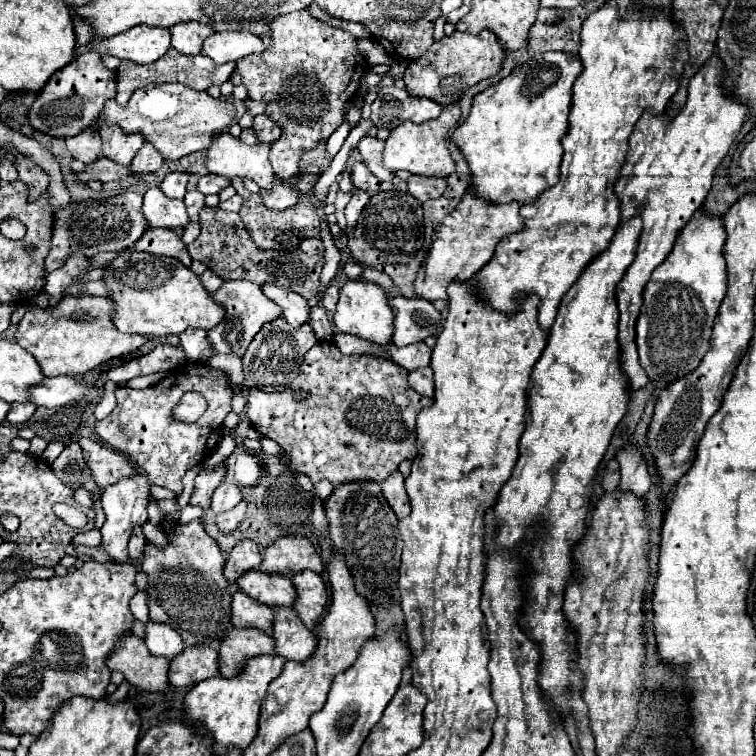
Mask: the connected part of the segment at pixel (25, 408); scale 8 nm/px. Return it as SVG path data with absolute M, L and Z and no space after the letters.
M12 403L12 409L8 411L8 423L14 423L14 425L24 425L36 411L36 405L30 405L30 403Z

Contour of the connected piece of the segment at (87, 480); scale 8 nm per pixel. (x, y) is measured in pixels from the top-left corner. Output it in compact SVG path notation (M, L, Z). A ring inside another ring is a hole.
M70 443L50 465L54 469L54 475L64 483L70 485L70 489L86 487L92 493L98 493L94 489L94 481L90 477L90 469L86 469L86 463L82 461L82 451L78 443Z

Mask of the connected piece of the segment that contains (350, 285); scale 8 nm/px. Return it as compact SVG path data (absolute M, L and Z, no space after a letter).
M346 281L340 289L338 309L334 313L334 325L340 333L350 333L360 339L388 345L394 335L394 313L388 305L388 295L380 285L368 283L368 281Z

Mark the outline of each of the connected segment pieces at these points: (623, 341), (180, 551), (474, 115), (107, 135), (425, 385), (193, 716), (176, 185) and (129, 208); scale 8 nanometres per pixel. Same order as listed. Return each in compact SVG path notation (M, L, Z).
M714 55L692 79L688 87L688 101L678 111L674 119L662 115L644 113L638 121L634 133L630 135L628 153L620 169L620 179L614 183L616 199L620 201L620 222L632 217L642 219L642 231L638 237L636 259L626 269L622 281L616 285L616 301L620 309L620 365L628 377L630 391L642 389L648 383L646 371L640 367L636 349L636 319L642 307L642 291L650 281L652 271L670 255L680 229L692 219L692 215L702 207L712 175L724 155L728 153L732 141L736 139L744 117L748 115L746 105L738 105L726 95L720 85L722 65L718 65L718 55Z
M194 519L186 525L178 521L176 523L168 521L168 525L162 531L166 533L170 543L164 549L160 549L148 541L144 549L144 559L142 559L142 571L148 575L146 595L148 595L150 619L170 625L174 631L178 631L178 635L184 639L186 645L210 645L216 649L220 639L228 631L234 629L234 625L230 623L230 601L232 599L228 591L228 581L222 575L224 555L220 553L220 547L216 545L216 541L204 531L200 519Z
M542 53L516 67L500 83L488 87L472 99L472 109L466 121L452 133L450 141L462 151L472 171L472 193L490 203L518 201L522 205L536 201L540 193L558 183L562 145L560 139L568 131L568 113L572 105L572 85L582 73L578 55L572 53Z
M102 127L100 129L102 137L102 157L108 157L116 161L118 165L130 165L134 155L140 151L144 141L140 137L126 137L124 133L118 133L114 127Z
M416 369L408 375L410 387L414 387L414 391L418 391L424 397L434 397L434 379L432 379L432 369Z
M260 655L250 657L250 661L244 661L240 673L234 677L210 677L200 683L196 683L186 699L186 723L204 723L204 727L212 733L216 739L214 749L216 753L226 751L228 747L240 747L246 749L258 731L258 715L260 705L266 695L266 687L270 681L274 681L284 667L286 659L278 655Z
M168 173L166 179L162 181L162 189L166 195L170 195L172 199L184 199L186 193L186 185L188 185L188 173Z
M120 193L116 197L108 197L108 199L98 199L98 201L84 201L84 203L70 203L68 207L60 209L56 213L56 223L54 223L54 235L52 235L52 247L44 259L44 267L46 267L46 273L62 267L64 259L70 255L70 253L84 253L86 257L92 257L100 251L122 251L122 249L128 249L132 247L140 237L142 233L148 229L148 221L142 213L142 195L138 193Z

